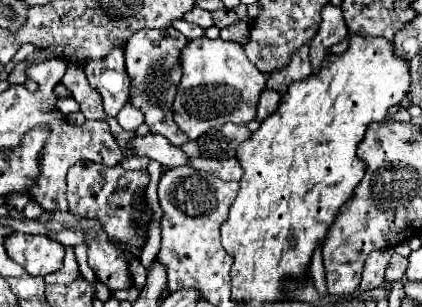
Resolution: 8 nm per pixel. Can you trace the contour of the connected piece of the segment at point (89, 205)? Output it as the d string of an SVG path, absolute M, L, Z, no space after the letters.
M81 160L69 168L67 174L67 202L69 212L75 216L97 218L111 240L143 248L147 242L147 230L141 224L143 210L133 206L133 196L141 194L149 184L147 170L125 170L121 164L103 166L91 160Z

